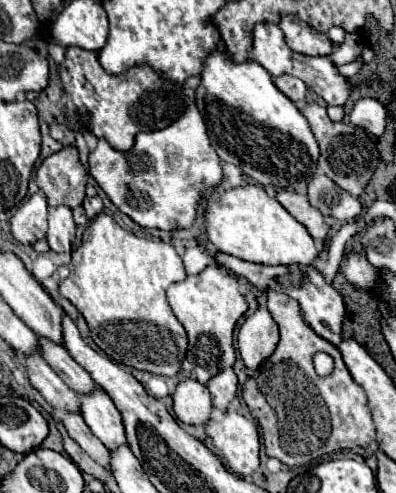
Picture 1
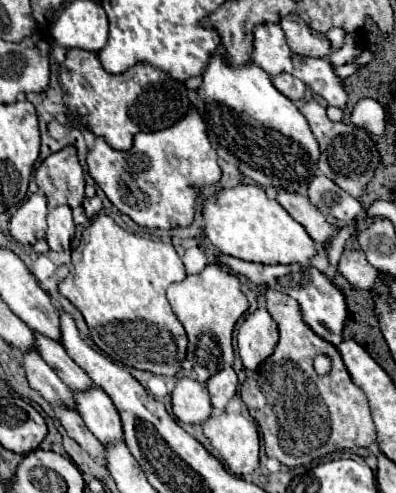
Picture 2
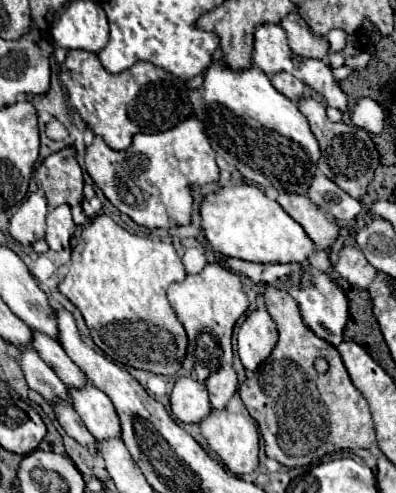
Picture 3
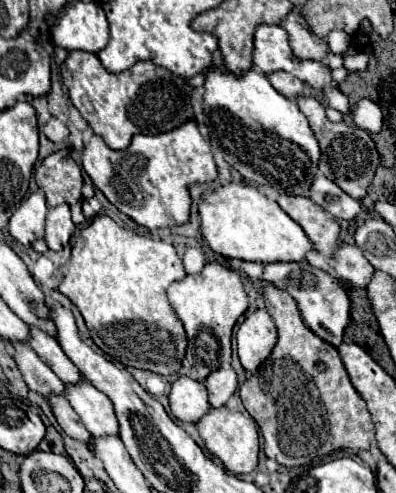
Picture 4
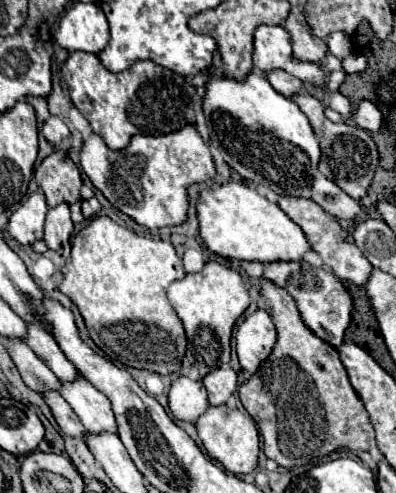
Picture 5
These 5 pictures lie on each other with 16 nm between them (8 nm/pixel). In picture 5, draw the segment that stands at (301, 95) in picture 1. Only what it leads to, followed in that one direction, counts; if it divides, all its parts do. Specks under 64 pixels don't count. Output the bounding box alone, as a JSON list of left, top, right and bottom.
[266,70,304,98]

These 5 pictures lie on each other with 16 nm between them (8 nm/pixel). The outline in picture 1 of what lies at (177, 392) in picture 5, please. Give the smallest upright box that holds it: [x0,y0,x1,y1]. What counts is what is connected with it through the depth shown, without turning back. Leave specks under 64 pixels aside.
[174,378,214,424]

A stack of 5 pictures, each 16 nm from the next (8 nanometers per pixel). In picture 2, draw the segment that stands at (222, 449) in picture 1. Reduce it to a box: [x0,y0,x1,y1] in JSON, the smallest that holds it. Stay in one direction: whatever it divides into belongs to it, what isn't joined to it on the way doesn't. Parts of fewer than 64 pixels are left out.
[202,412,260,476]

